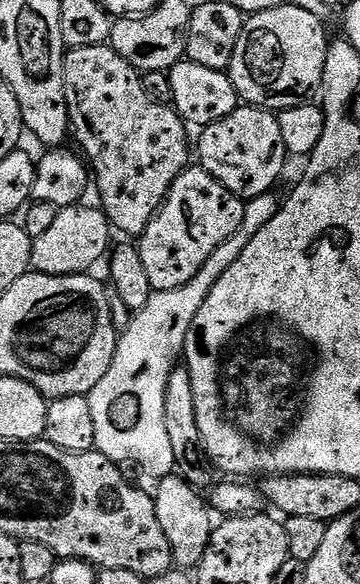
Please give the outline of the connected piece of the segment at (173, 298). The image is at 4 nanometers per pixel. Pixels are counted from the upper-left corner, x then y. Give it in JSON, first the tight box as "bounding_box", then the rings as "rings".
{"bounding_box":[87,192,282,480],"rings":[[[269,192],[258,196],[257,198],[247,199],[242,224],[238,224],[238,232],[230,236],[230,240],[224,241],[202,264],[198,276],[190,280],[190,284],[182,284],[182,288],[173,290],[153,290],[150,300],[146,300],[146,308],[135,311],[132,323],[123,330],[119,335],[114,352],[114,360],[110,368],[106,368],[106,376],[98,380],[98,384],[92,393],[87,395],[90,404],[90,413],[94,416],[94,440],[96,441],[95,449],[107,456],[111,462],[125,464],[124,462],[133,462],[136,466],[141,466],[146,473],[152,477],[152,480],[167,478],[176,470],[176,461],[174,460],[174,447],[170,444],[170,436],[166,432],[166,396],[168,395],[168,381],[172,378],[172,371],[177,369],[178,359],[181,357],[186,336],[190,332],[190,324],[194,324],[194,316],[198,316],[198,308],[210,296],[210,288],[218,284],[222,272],[246,252],[246,244],[266,228],[270,220],[280,210],[282,205],[281,199],[275,198],[275,193]]]}

